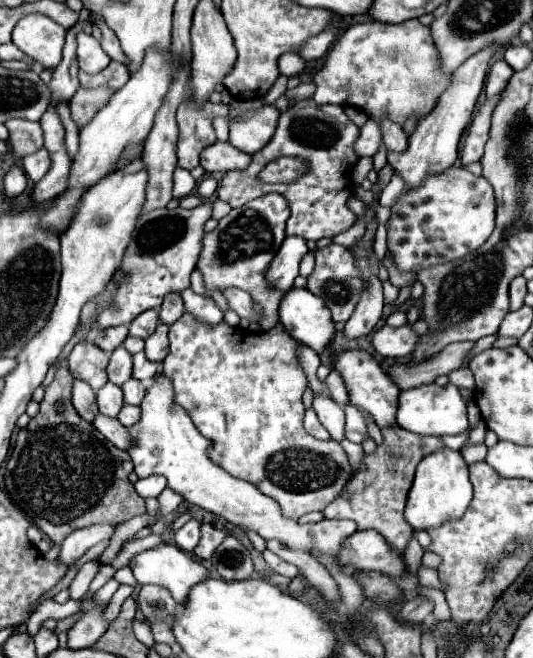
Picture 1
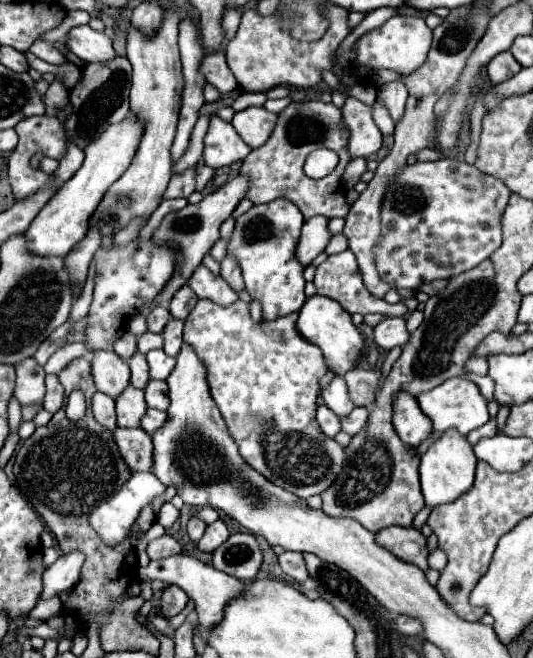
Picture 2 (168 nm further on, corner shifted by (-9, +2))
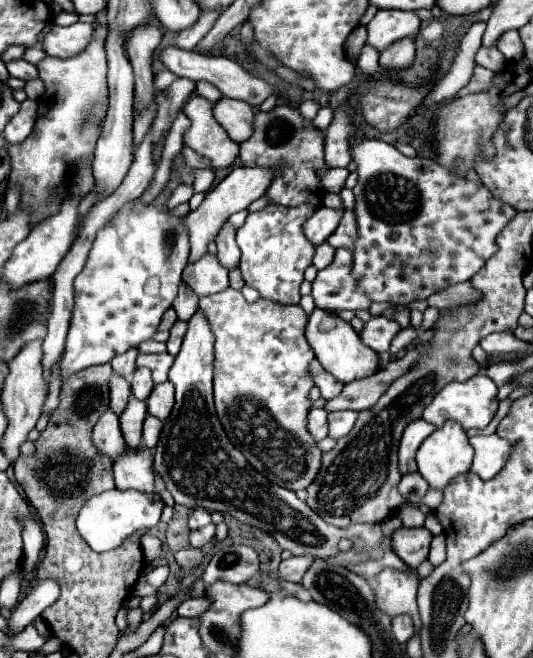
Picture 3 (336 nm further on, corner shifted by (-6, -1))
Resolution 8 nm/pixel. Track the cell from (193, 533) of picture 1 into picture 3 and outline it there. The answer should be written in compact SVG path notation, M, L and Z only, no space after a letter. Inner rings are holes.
M196 508L196 510L192 510L192 514L190 514L188 526L190 526L190 530L198 530L198 528L206 526L208 522L210 522L210 512L204 510L204 508Z

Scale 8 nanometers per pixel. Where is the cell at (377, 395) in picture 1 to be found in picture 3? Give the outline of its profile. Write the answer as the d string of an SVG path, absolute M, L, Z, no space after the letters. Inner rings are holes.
M418 418L418 420L412 420L404 432L402 432L402 440L400 440L400 472L402 474L408 474L408 472L414 472L416 470L416 452L420 448L420 444L434 432L436 428L432 424L428 424L426 420Z

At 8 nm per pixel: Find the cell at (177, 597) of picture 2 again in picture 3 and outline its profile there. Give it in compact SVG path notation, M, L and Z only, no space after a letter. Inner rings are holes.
M188 598L178 606L176 614L186 616L186 618L196 618L196 616L200 616L200 612L204 612L208 608L208 604L210 602L206 598Z

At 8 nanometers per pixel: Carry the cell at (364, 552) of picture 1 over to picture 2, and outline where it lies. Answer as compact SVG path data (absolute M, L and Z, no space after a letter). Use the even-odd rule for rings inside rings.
M387 527L377 533L377 543L395 557L427 571L427 537L415 527Z

